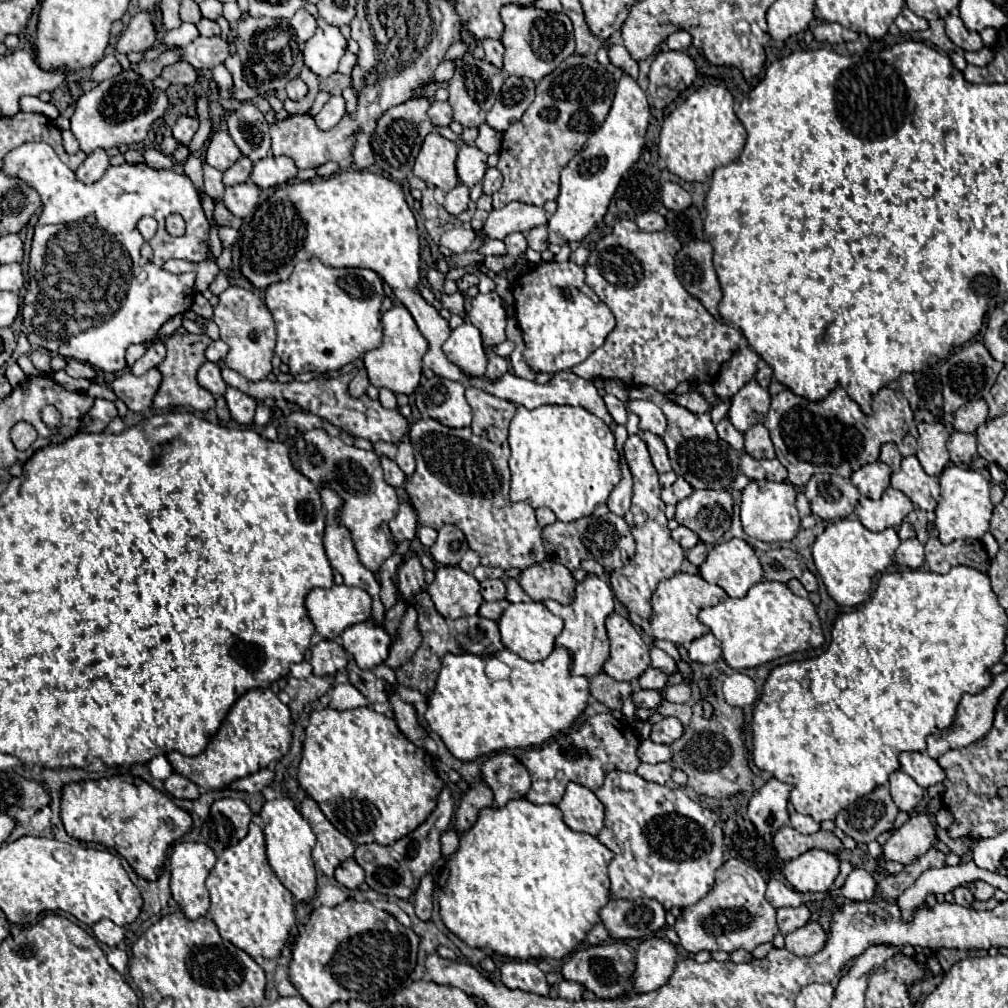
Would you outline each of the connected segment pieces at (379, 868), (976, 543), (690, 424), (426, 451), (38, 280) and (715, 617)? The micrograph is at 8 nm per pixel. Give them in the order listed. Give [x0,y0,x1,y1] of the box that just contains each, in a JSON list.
[[356,788,454,900],[925,538,990,574],[627,386,738,490],[406,418,546,570],[2,142,208,372],[698,582,824,670]]

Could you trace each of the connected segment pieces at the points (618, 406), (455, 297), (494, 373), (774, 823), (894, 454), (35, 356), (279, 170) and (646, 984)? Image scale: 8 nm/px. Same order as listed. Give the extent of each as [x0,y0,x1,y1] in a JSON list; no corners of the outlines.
[[604,394,628,424],[440,292,464,316],[486,354,508,378],[748,778,792,834],[880,444,902,472],[28,350,52,374],[250,156,298,188],[632,936,676,994]]

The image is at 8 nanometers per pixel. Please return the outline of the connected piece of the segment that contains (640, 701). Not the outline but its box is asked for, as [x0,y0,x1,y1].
[632,690,662,708]

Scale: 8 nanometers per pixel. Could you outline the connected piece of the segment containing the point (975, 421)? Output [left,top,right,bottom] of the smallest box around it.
[954,398,988,434]

